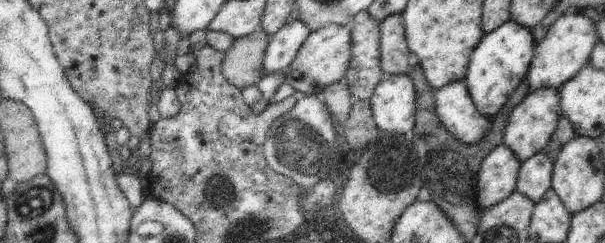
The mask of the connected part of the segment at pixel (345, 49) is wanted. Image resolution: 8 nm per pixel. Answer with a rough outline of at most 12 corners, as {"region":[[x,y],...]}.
{"region":[[351,26],[311,32],[284,81],[316,96],[344,81]]}

